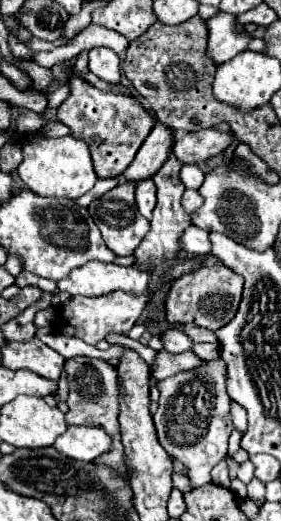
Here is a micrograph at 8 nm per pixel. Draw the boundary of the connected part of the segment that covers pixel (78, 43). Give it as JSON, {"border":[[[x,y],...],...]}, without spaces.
{"border":[[[91,23],[79,35],[75,35],[67,45],[59,47],[55,51],[49,51],[49,53],[35,53],[33,61],[41,67],[51,69],[57,63],[63,63],[63,61],[77,57],[81,51],[91,51],[93,47],[109,47],[117,55],[121,55],[127,49],[127,45],[129,45],[129,41],[123,39],[123,35],[119,35],[107,27],[99,27],[99,25]]]}

